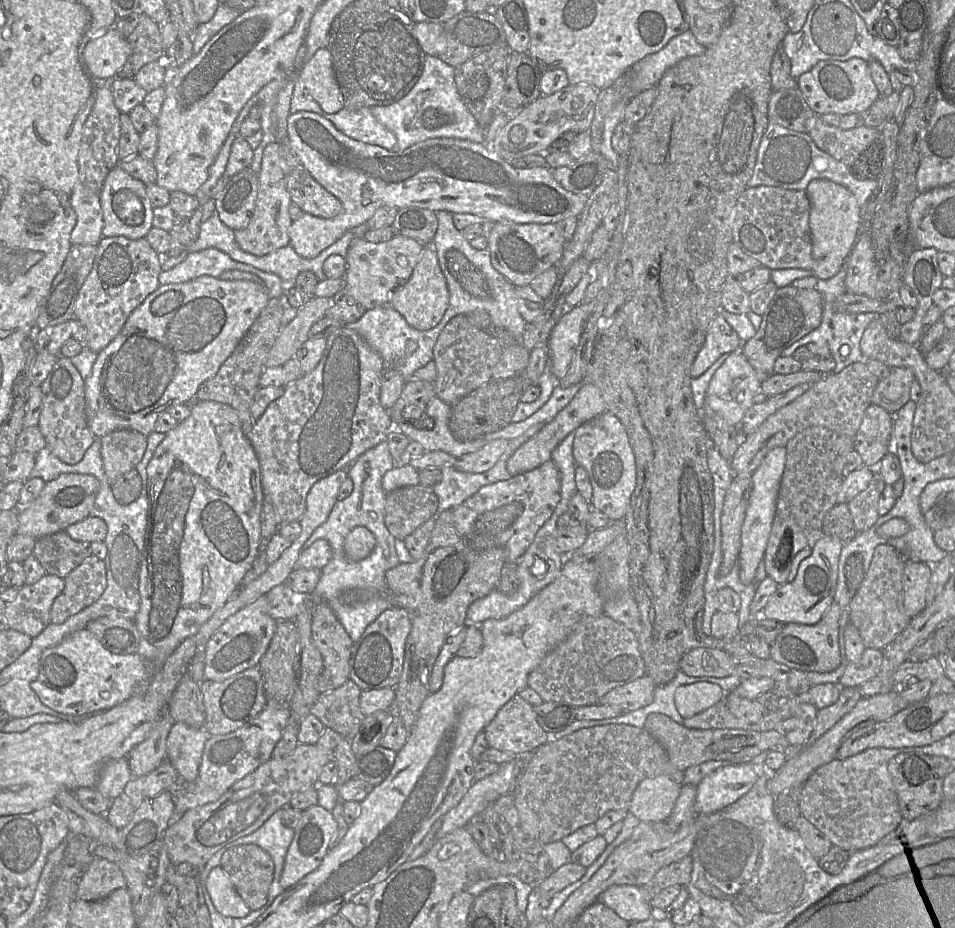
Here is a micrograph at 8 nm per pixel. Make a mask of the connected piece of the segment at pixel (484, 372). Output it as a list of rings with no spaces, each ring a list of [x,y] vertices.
[[[466,315],[454,316],[439,334],[433,348],[433,361],[437,368],[434,382],[436,397],[452,406],[461,398],[492,380],[503,347],[489,331],[472,325]]]

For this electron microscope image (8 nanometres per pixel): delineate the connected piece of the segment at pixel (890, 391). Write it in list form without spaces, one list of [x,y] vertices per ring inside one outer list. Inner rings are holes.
[[[889,368],[888,374],[878,381],[871,403],[884,408],[891,416],[895,415],[910,400],[910,386],[914,380],[908,368]]]

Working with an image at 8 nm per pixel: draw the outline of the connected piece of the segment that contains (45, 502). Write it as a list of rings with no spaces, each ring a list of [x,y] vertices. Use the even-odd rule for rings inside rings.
[[[62,473],[45,482],[39,496],[29,506],[18,508],[16,533],[38,539],[65,530],[90,515],[99,488],[98,479],[90,474]]]

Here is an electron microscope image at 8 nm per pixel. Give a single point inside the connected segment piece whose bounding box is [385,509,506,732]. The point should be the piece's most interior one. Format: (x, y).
(436, 590)

